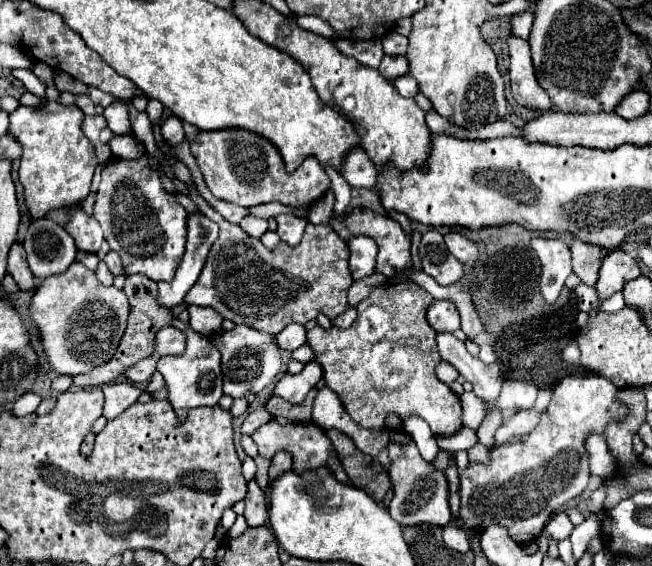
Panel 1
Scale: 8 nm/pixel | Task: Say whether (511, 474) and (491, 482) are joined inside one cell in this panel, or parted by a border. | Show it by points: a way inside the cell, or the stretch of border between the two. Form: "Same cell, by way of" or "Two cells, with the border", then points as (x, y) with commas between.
Same cell, by way of (501, 478)

